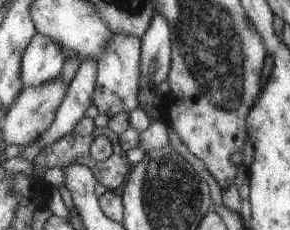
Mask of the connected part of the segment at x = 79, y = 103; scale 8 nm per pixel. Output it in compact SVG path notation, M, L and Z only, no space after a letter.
M92 58L81 64L74 81L66 92L66 98L64 98L62 106L58 108L56 120L52 122L52 126L42 134L38 142L34 142L32 146L24 146L18 158L34 165L38 156L40 156L40 152L46 146L56 144L58 140L62 140L64 136L68 136L70 132L76 130L78 122L84 118L86 110L92 105L92 95L96 86L98 70L99 66L96 64L96 60L92 60Z

